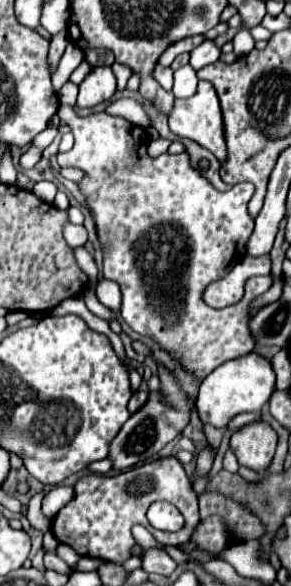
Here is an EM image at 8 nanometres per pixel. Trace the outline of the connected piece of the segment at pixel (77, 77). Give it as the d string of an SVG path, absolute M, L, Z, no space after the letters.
M83 61L83 63L81 63L81 65L71 73L71 77L69 77L69 79L71 79L73 83L77 83L77 85L79 85L79 83L81 83L89 73L91 73L91 69L93 69L93 65L91 65L89 61Z

